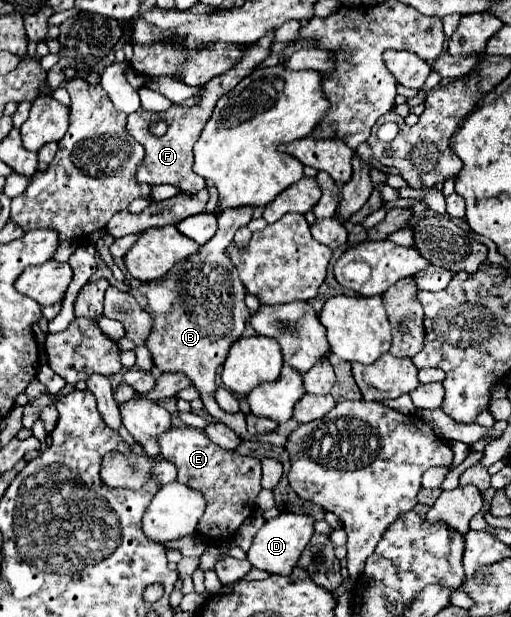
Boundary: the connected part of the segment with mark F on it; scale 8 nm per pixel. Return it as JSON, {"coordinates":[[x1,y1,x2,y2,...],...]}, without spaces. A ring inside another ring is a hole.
{"coordinates":[[275,32,273,34,265,34,265,38,259,38,257,42,249,44,247,48,243,48,243,58,241,62,237,62,237,66,233,66,233,70,221,74,221,78,213,78,209,80,207,84,201,86,197,98,199,102,195,106,181,106,181,104,173,104,171,108,167,108,165,112,147,112,143,108,135,110,133,114,127,116,127,134,133,136,143,148,145,148,145,158,141,160,141,164,137,166,137,182,143,182,143,184,171,184,171,186,177,186,181,192,185,194,195,194,199,190,205,188,205,178,197,176,193,172,193,144,197,142,205,122,209,122,211,118,211,112,217,104,217,100,227,94,229,90,233,90,241,78,245,78,249,72,253,72,263,60,269,58,271,54,271,46,273,46,273,40,275,40],[153,122,167,122,167,132,163,136,155,136,151,134,151,124]]}

